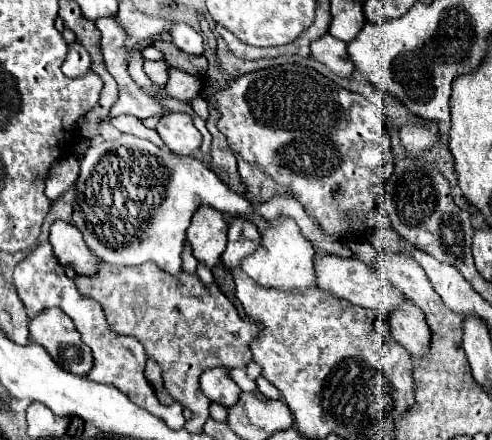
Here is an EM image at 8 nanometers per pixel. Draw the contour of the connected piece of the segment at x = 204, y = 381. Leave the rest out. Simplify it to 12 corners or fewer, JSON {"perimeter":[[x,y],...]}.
{"perimeter":[[225,367],[207,369],[201,391],[211,403],[227,409],[239,401],[241,389]]}

